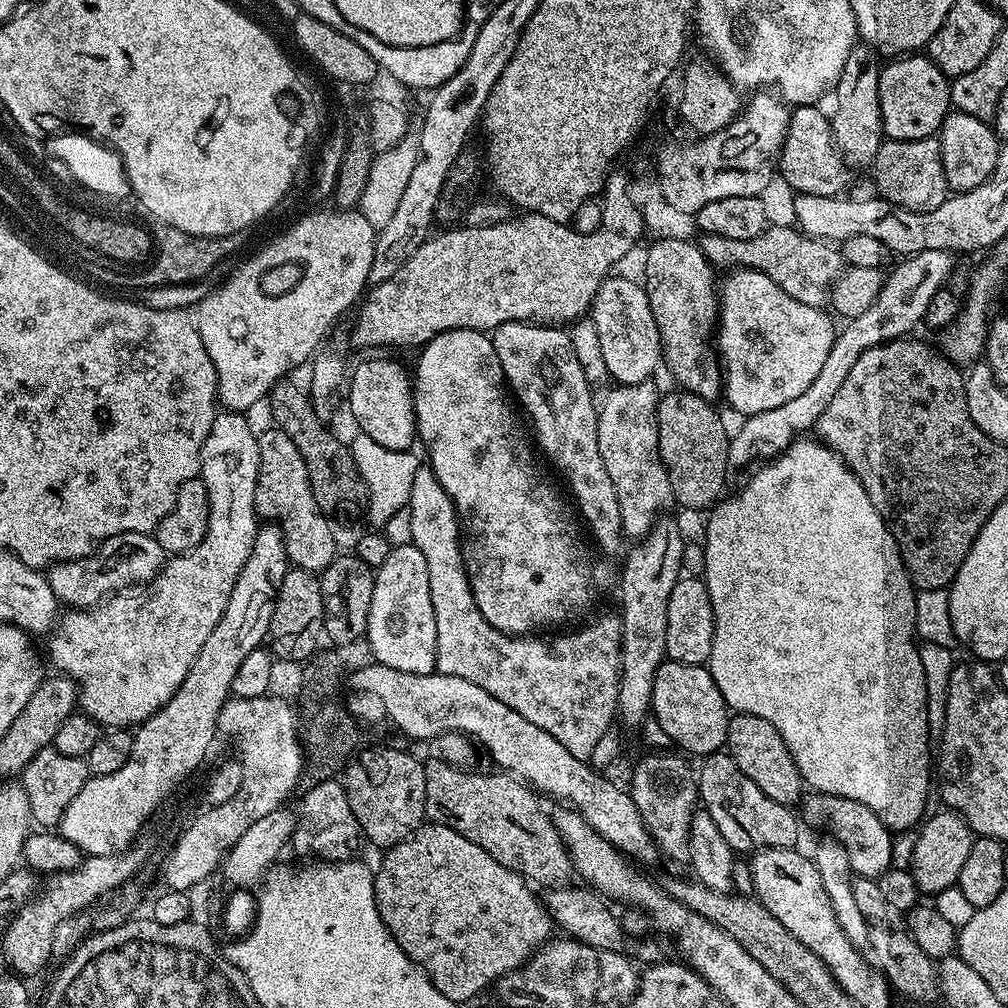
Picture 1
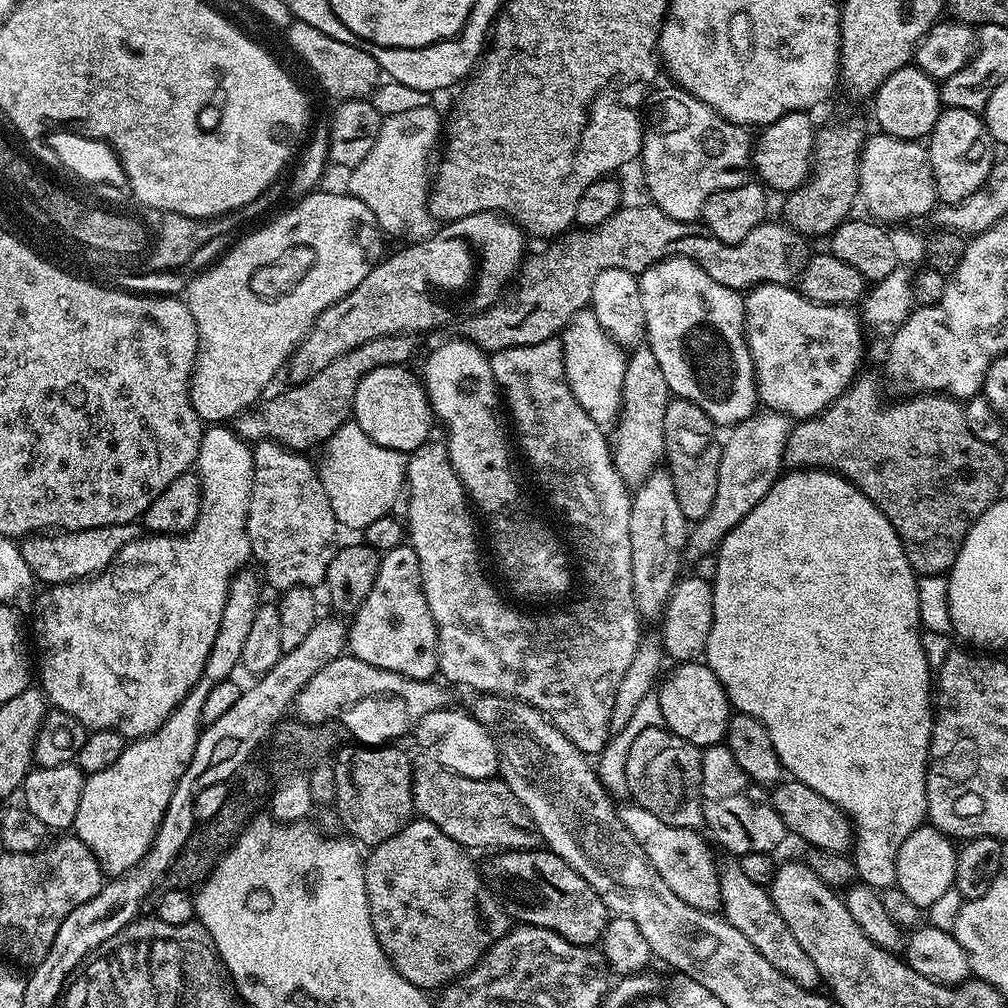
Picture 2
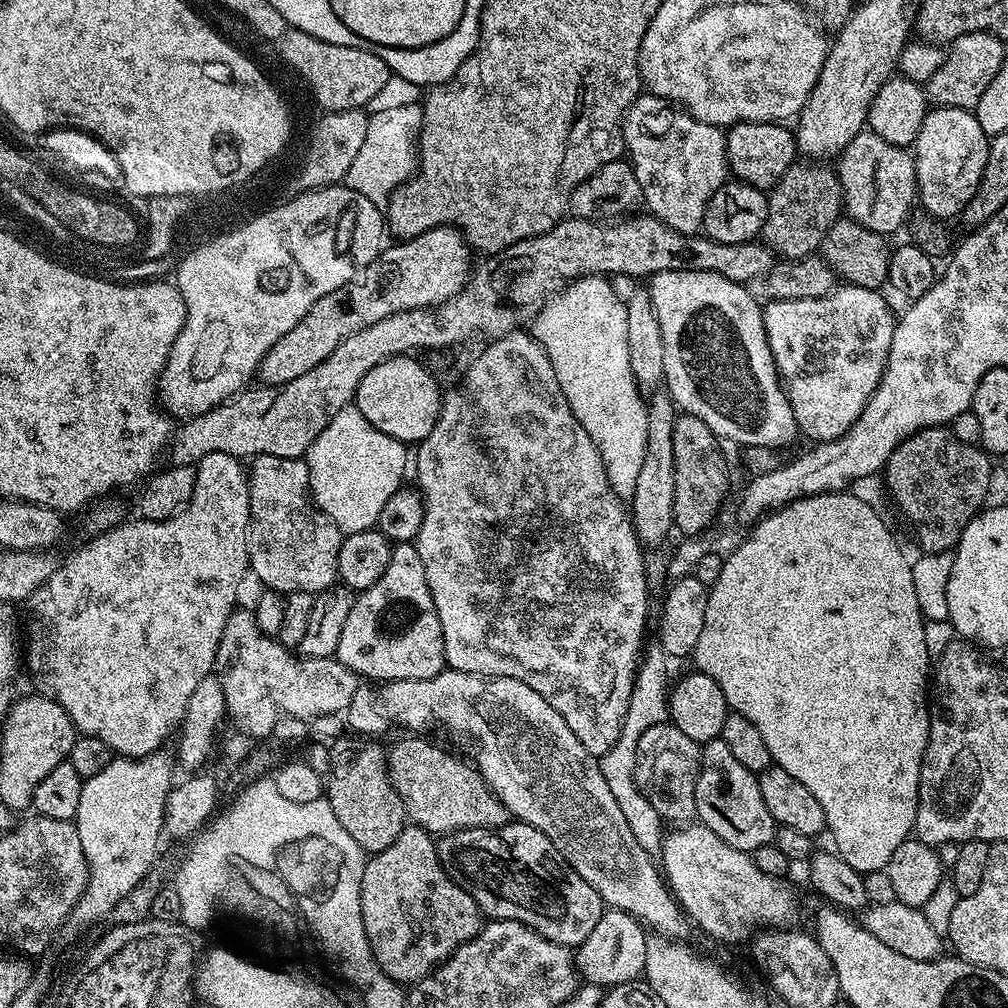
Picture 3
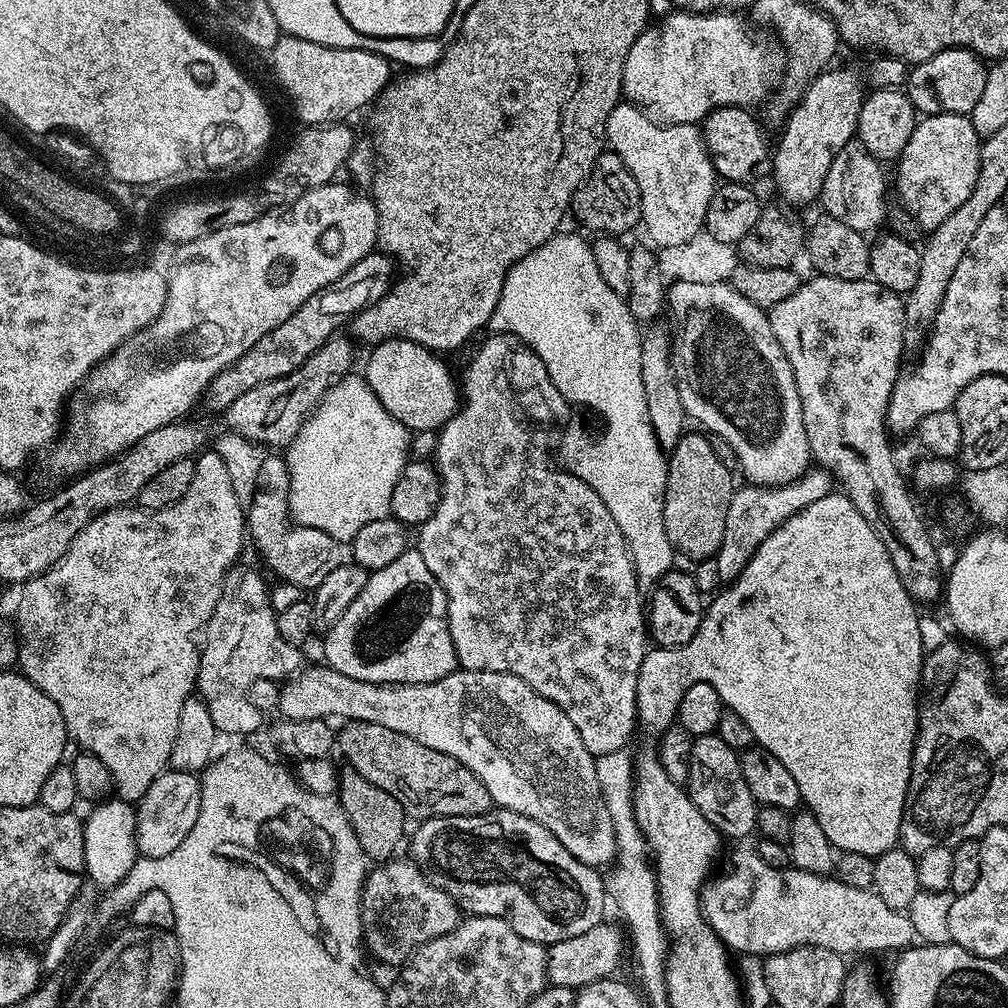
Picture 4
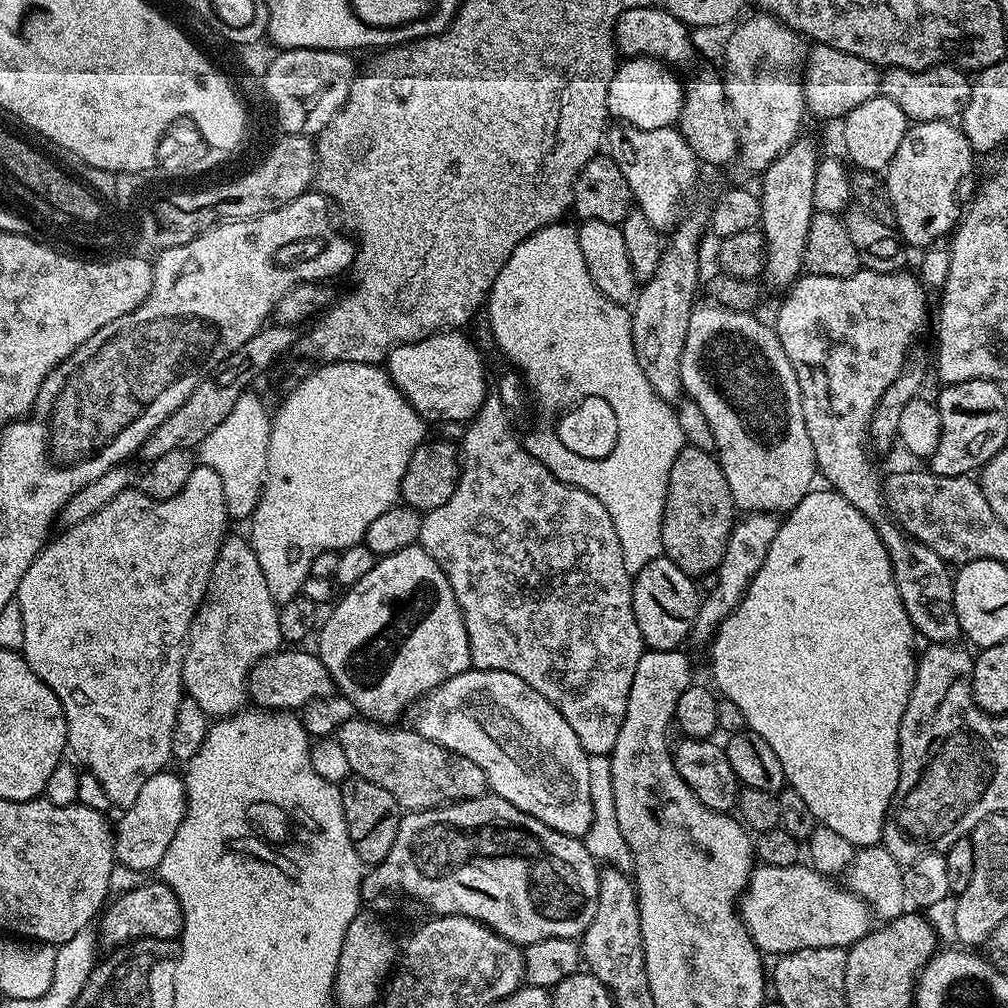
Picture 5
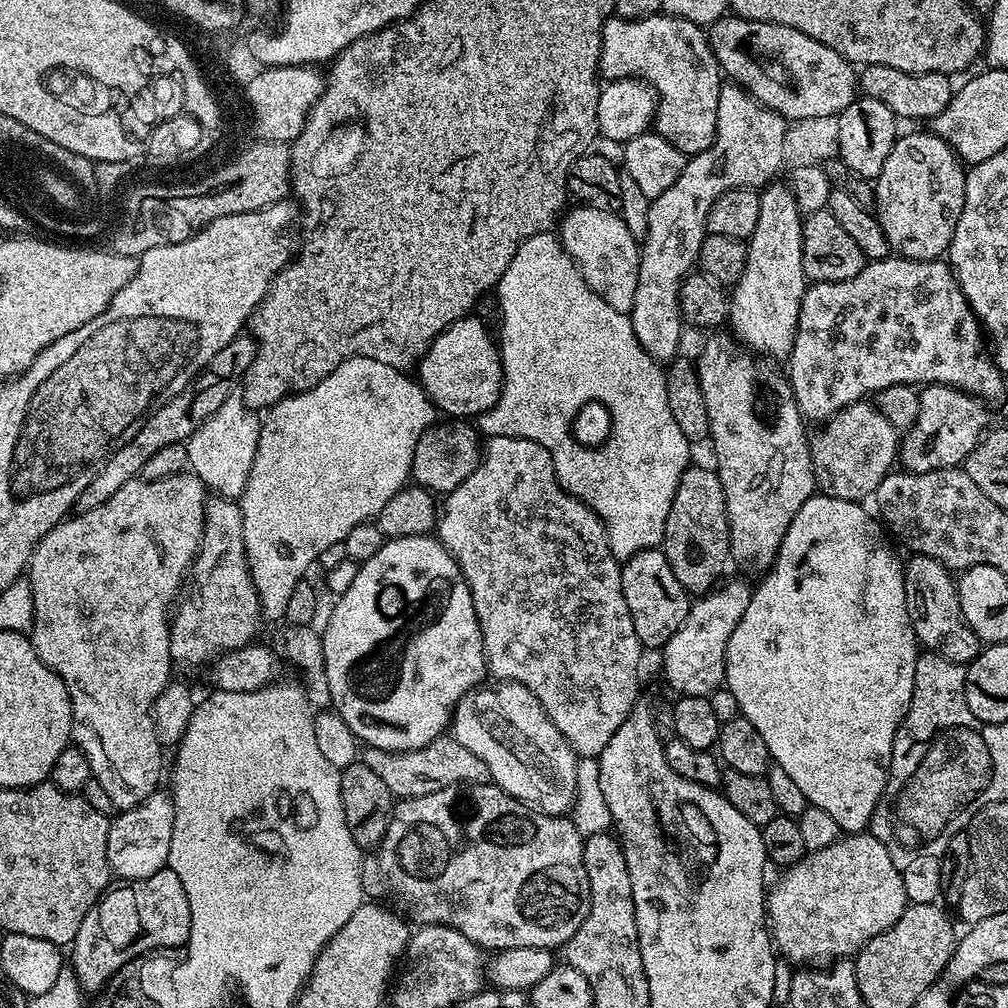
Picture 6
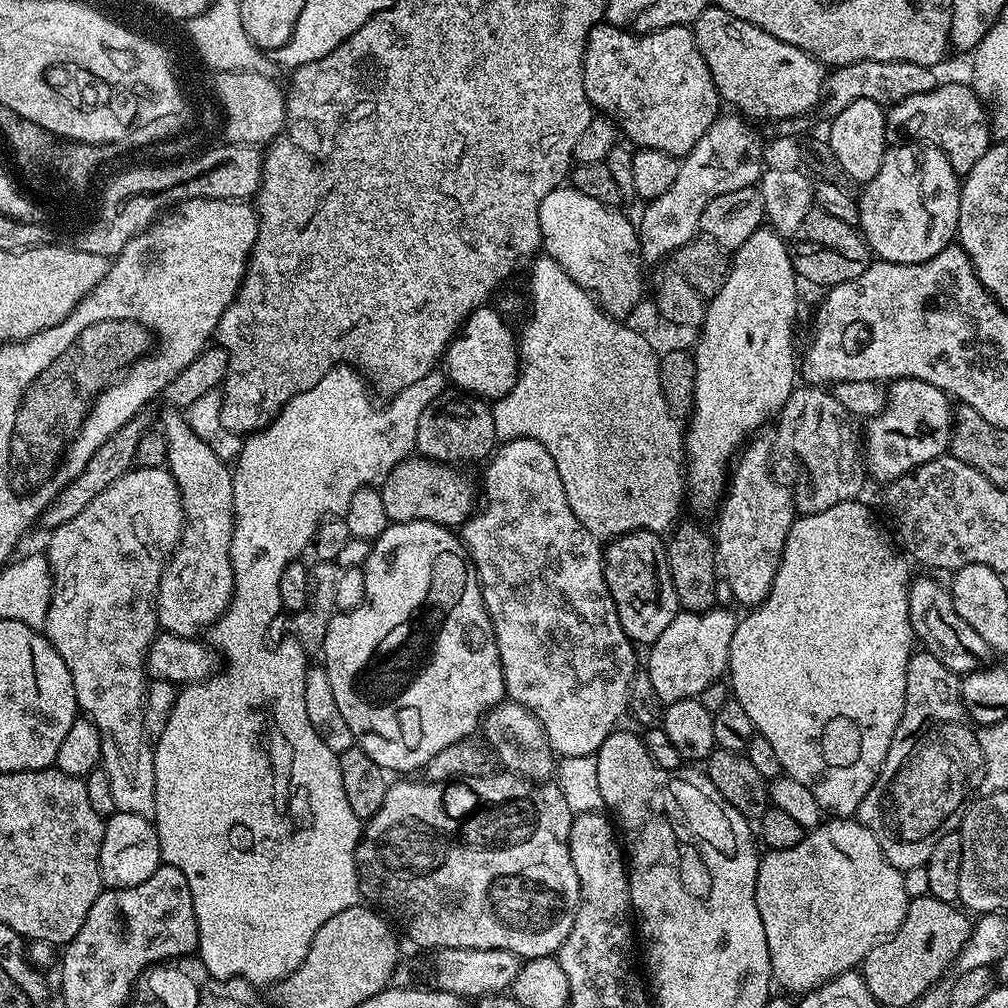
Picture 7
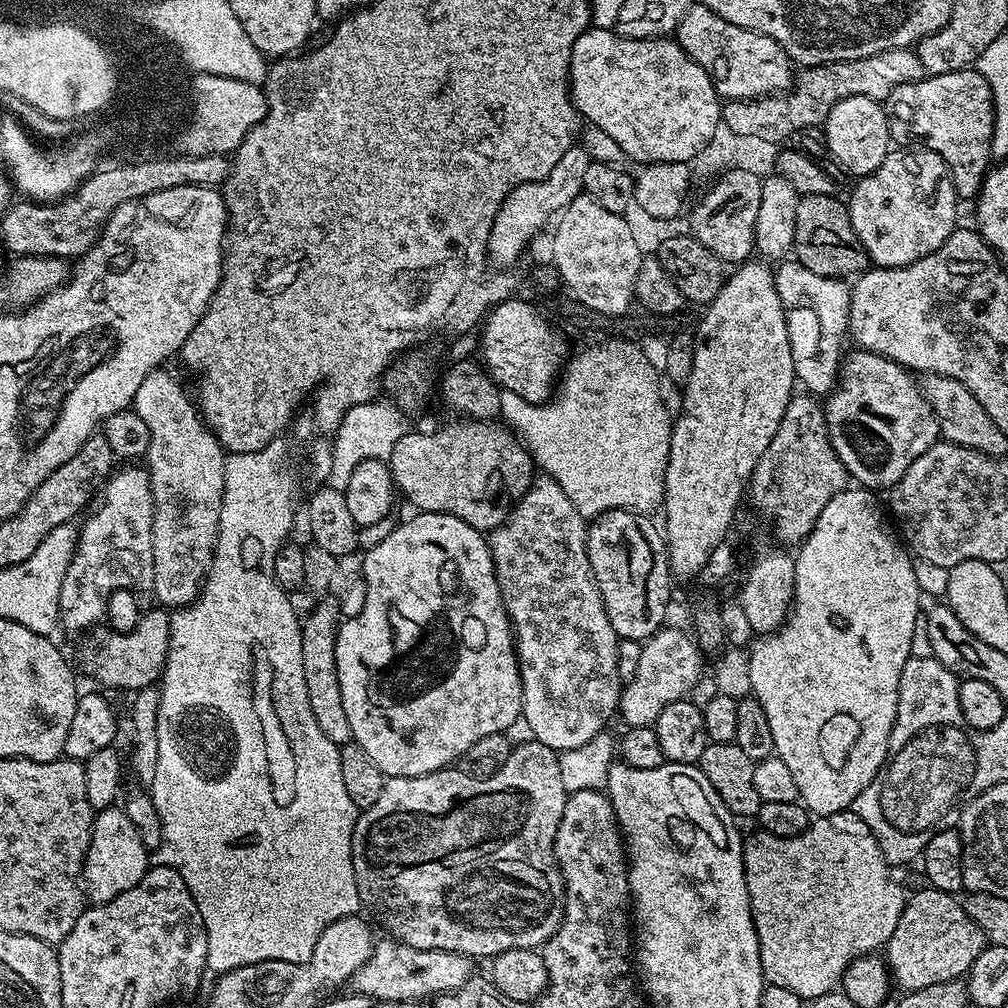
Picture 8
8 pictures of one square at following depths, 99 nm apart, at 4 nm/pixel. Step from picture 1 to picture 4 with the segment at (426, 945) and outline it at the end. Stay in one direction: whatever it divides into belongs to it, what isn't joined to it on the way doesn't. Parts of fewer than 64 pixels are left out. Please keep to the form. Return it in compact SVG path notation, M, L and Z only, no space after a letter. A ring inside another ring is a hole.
M389 858L377 863L376 868L364 877L364 889L360 895L360 921L364 927L362 933L363 943L367 951L372 952L384 964L396 964L402 966L415 952L426 942L438 938L442 934L450 934L454 926L458 926L462 919L462 909L454 898L446 890L434 886L424 876L424 872L410 858L396 860Z

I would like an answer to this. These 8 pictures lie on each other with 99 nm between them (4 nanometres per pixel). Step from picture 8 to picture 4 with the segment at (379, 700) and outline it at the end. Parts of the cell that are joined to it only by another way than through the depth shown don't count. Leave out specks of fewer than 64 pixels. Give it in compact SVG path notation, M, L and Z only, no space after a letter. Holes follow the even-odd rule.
M418 550L403 552L390 562L390 566L382 566L382 570L371 573L366 586L362 586L362 594L350 602L346 614L334 622L323 640L327 667L362 682L429 684L438 678L446 678L458 668L454 638L450 638L446 594L442 586L438 586L438 578L430 574L430 566L422 562L422 554Z

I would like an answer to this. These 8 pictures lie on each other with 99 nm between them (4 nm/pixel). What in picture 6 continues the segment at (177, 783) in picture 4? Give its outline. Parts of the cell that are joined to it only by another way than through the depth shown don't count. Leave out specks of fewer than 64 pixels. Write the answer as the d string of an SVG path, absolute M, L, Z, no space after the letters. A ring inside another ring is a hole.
M164 790L154 791L150 798L146 798L138 806L123 809L109 823L108 865L117 877L120 876L121 881L150 878L167 865L173 834L174 806L171 795Z

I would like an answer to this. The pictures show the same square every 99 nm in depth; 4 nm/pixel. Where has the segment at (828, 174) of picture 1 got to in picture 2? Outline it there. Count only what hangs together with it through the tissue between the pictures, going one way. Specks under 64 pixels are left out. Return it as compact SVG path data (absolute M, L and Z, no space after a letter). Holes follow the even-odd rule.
M791 112L778 122L763 125L761 136L757 135L752 149L752 167L759 183L773 193L787 194L800 188L810 178L812 150L816 147L816 133L808 112Z

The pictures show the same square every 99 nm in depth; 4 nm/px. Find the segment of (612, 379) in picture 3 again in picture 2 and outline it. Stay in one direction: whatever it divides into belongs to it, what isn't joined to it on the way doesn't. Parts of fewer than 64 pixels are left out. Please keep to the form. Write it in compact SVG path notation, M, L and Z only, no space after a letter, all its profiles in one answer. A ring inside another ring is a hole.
M591 310L579 312L565 326L559 342L564 355L566 382L574 398L578 398L578 406L582 406L582 410L586 410L590 418L594 418L599 428L611 429L615 425L616 417L620 415L622 382L626 378L628 365L625 349L612 340Z

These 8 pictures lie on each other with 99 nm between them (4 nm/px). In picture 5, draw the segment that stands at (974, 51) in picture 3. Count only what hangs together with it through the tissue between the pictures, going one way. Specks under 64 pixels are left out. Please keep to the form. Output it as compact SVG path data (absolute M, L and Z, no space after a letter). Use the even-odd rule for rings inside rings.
M940 64L936 68L927 68L921 72L905 68L885 68L880 78L880 95L890 98L906 114L909 122L921 124L935 120L955 121L964 111L966 102L970 102L973 81L968 80L969 73L954 64Z

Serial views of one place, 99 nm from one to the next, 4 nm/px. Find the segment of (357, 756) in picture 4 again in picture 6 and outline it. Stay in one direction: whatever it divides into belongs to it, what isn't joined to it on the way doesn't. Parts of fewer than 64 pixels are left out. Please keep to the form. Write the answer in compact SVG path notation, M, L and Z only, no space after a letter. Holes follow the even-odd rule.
M450 734L439 736L434 742L409 752L387 752L365 747L362 752L362 762L370 766L370 770L374 770L378 778L382 778L386 790L390 790L396 798L425 796L443 788L486 784L490 780L486 762L482 762L478 754L466 750L466 746L462 746L462 742L458 742Z

